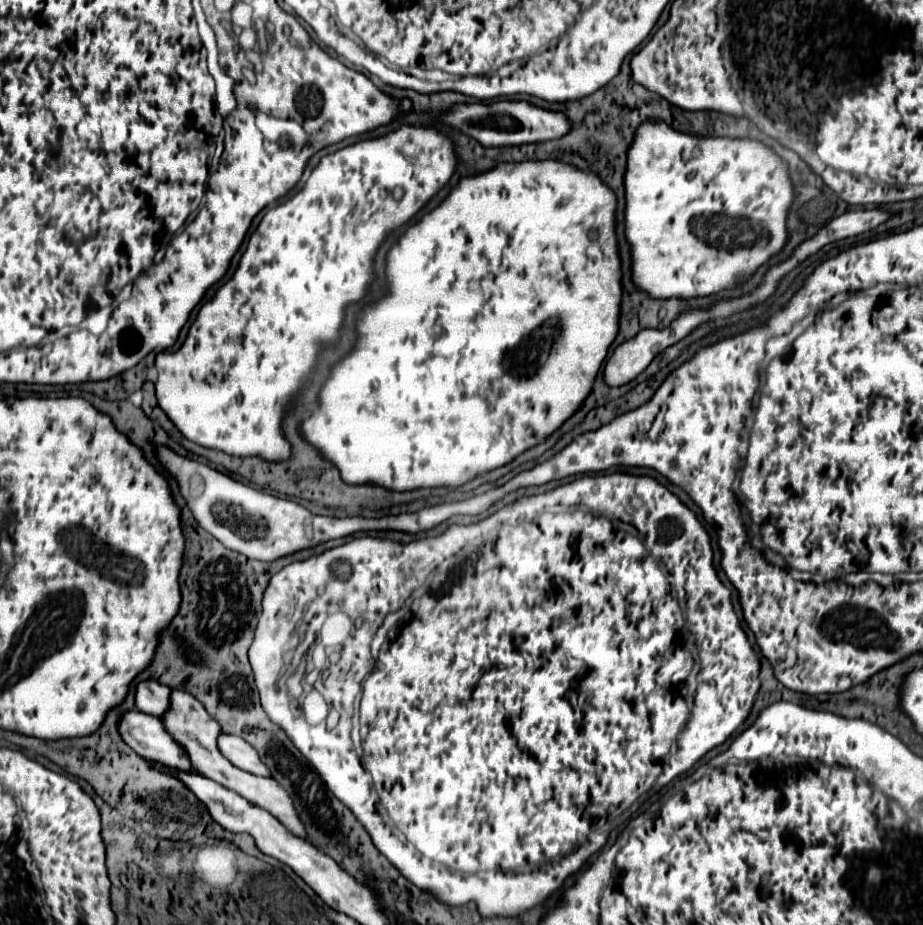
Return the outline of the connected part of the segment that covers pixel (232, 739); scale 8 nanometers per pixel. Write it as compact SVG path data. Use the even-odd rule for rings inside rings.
M221 734L219 736L219 750L227 754L227 760L235 764L237 768L257 774L257 776L271 776L271 770L261 762L259 754L255 748L251 748L249 742L245 742L241 736L229 736Z

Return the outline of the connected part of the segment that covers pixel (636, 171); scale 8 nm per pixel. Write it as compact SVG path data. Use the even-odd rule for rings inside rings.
M655 120L655 124L641 124L631 144L631 152L627 152L627 158L625 236L631 244L633 254L633 280L649 296L689 298L721 292L723 288L731 288L753 274L761 264L769 260L771 254L777 254L785 246L785 220L795 196L793 184L787 176L787 164L779 160L775 152L767 150L761 142L687 136ZM713 180L717 186L709 188L723 188L719 194L723 198L709 200L709 188L705 186L703 190L701 184L713 184Z

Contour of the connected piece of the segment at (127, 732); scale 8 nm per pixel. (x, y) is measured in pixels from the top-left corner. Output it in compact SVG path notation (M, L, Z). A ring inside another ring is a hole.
M131 710L125 714L123 722L127 728L121 728L121 736L139 756L173 770L199 774L193 768L187 750L173 740L159 718Z

